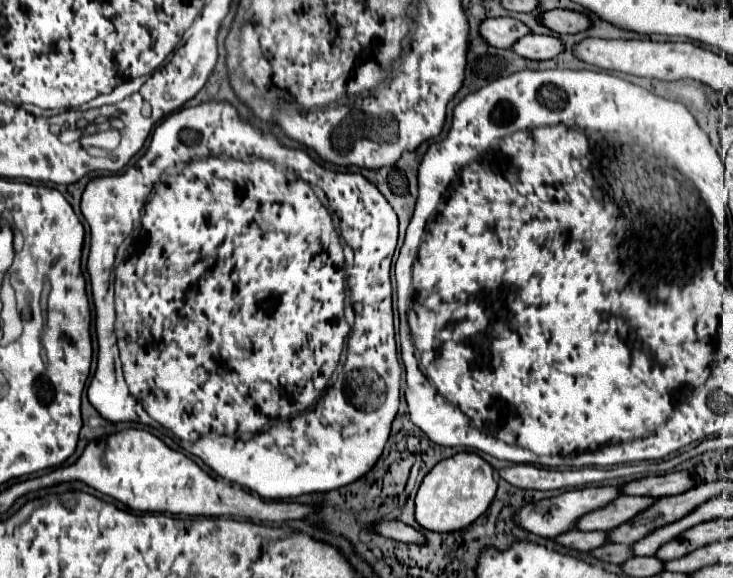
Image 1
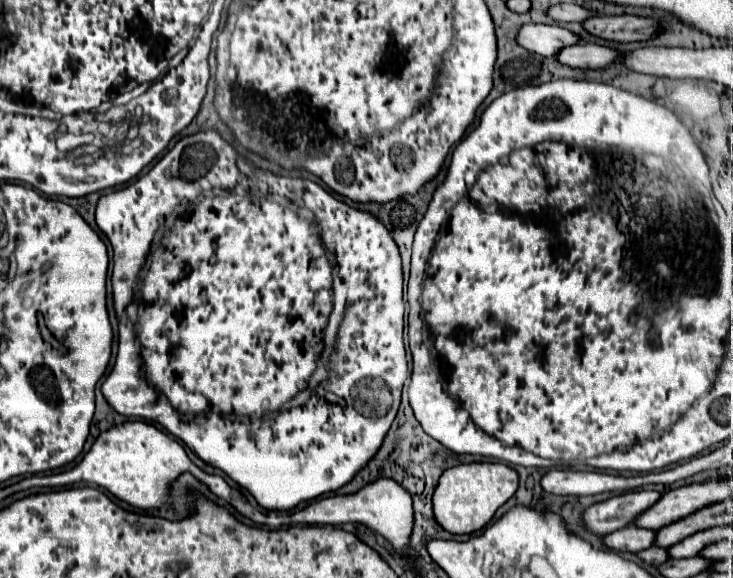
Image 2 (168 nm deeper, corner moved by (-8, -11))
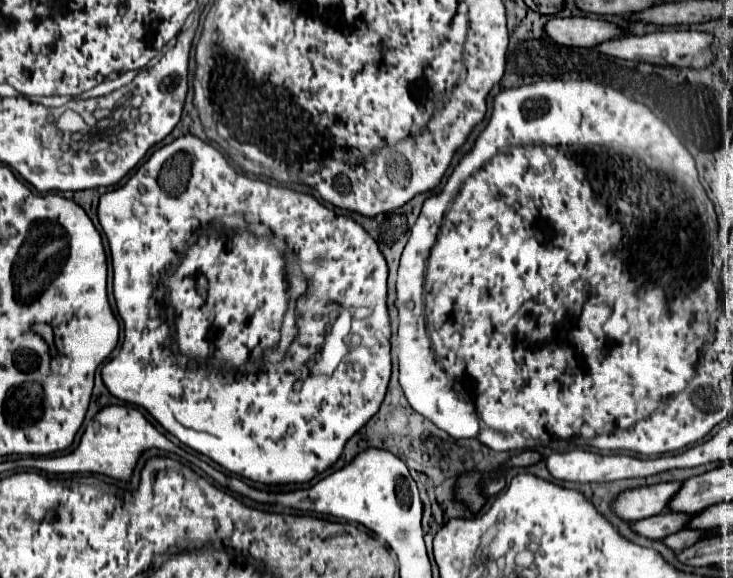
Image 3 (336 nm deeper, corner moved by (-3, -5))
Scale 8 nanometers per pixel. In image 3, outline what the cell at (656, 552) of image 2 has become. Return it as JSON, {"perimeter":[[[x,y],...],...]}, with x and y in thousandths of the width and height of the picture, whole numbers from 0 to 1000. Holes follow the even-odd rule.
{"perimeter":[[[926,917],[926,920],[921,920],[921,924],[913,924],[907,934],[905,934],[905,941],[910,945],[910,948],[915,948],[918,955],[929,955],[929,952],[935,952],[937,945],[943,945],[948,934],[954,934],[954,927],[959,927],[962,920],[948,920],[948,917]]]}

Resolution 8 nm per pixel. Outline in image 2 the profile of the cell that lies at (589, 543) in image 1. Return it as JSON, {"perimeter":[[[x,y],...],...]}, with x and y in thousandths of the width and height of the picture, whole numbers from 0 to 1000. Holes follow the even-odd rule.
{"perimeter":[[[854,910],[851,917],[840,917],[824,931],[824,941],[840,955],[873,955],[889,945],[895,931],[895,917]]]}

